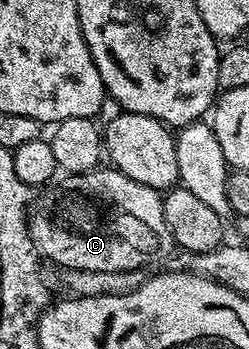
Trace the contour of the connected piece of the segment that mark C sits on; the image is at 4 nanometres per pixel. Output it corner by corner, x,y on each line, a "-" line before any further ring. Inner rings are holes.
98,167
64,180
57,190
46,188
27,213
33,248
46,262
83,271
144,270
145,265
174,252
173,236
167,231
167,219
163,219
163,197
158,190
143,187
112,167

